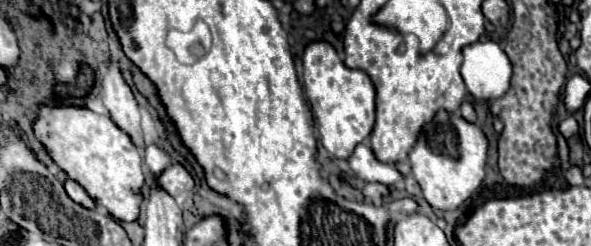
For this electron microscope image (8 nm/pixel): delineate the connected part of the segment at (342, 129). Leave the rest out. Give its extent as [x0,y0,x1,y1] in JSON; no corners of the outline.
[303,42,375,160]

